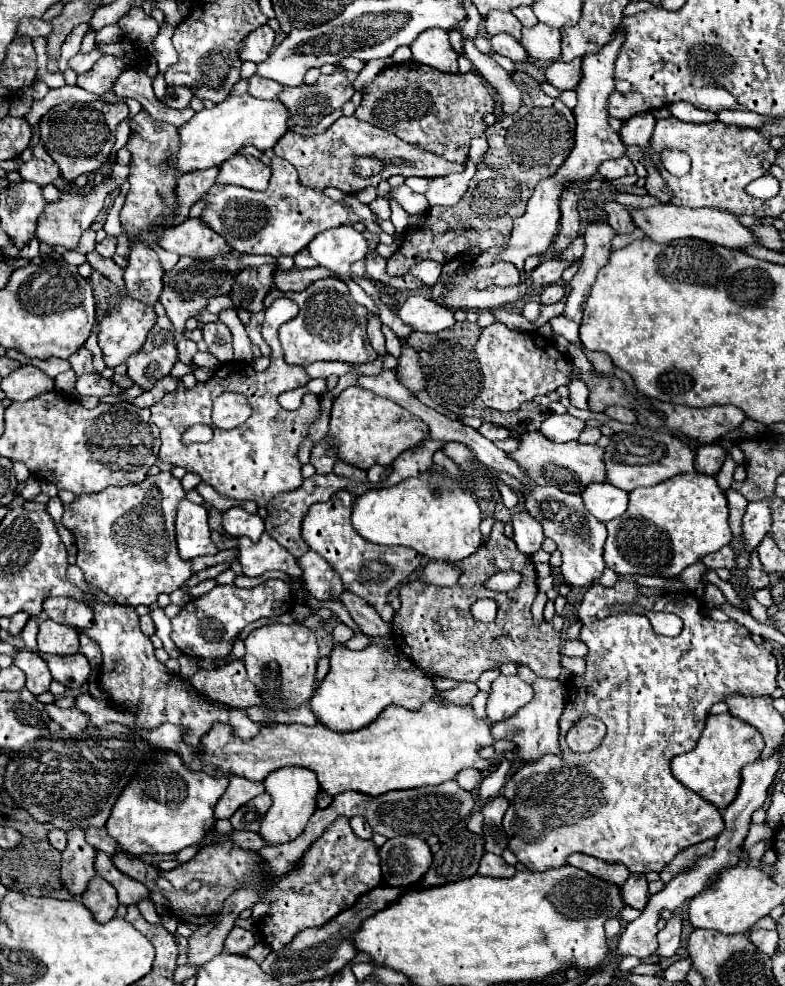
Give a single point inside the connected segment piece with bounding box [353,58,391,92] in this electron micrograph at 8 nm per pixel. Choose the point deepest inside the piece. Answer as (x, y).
(371, 68)

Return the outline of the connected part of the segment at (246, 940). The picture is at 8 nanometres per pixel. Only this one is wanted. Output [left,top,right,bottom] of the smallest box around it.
[225,926,257,954]

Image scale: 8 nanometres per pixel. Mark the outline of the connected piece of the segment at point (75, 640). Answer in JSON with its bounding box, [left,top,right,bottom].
[37,618,79,654]

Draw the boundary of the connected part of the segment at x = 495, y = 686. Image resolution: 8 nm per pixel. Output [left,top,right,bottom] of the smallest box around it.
[487,676,533,722]

